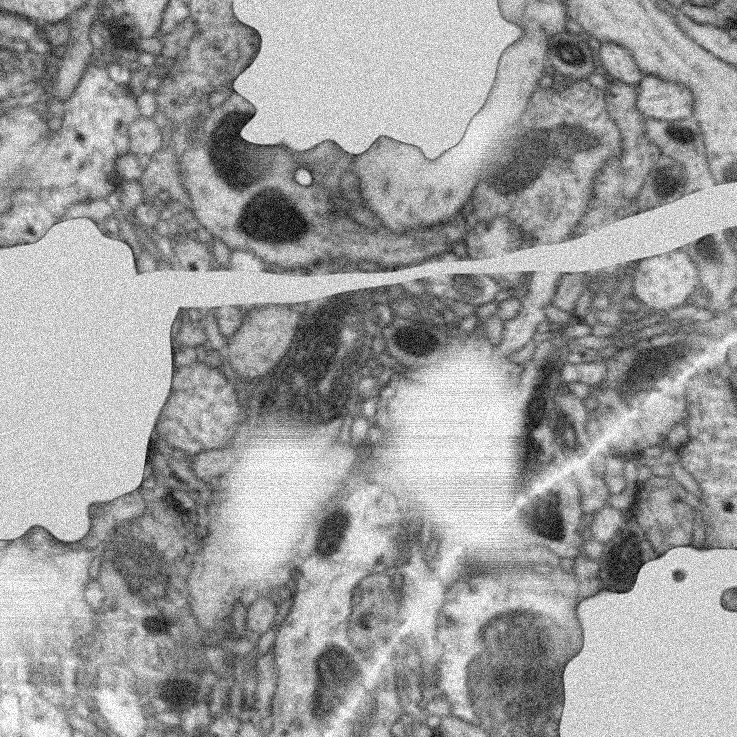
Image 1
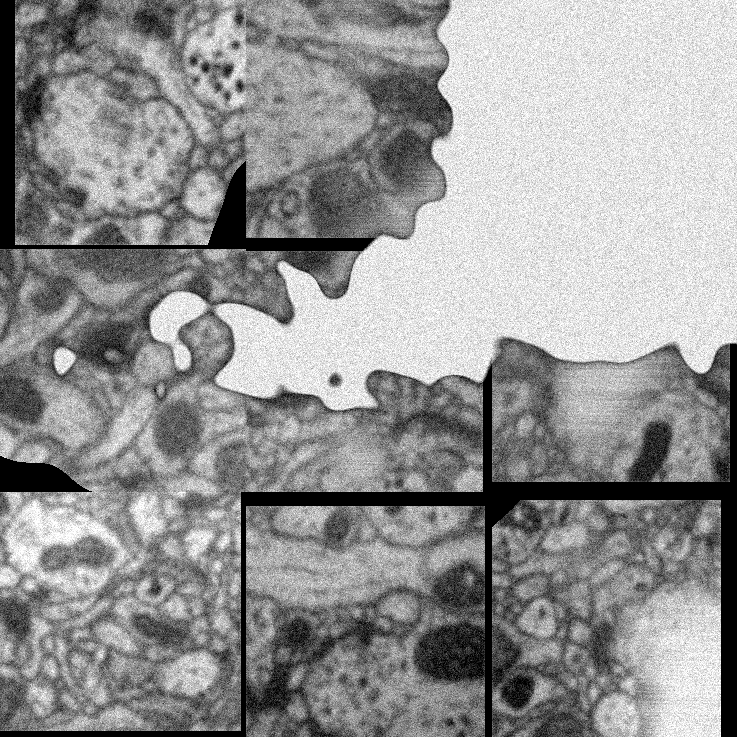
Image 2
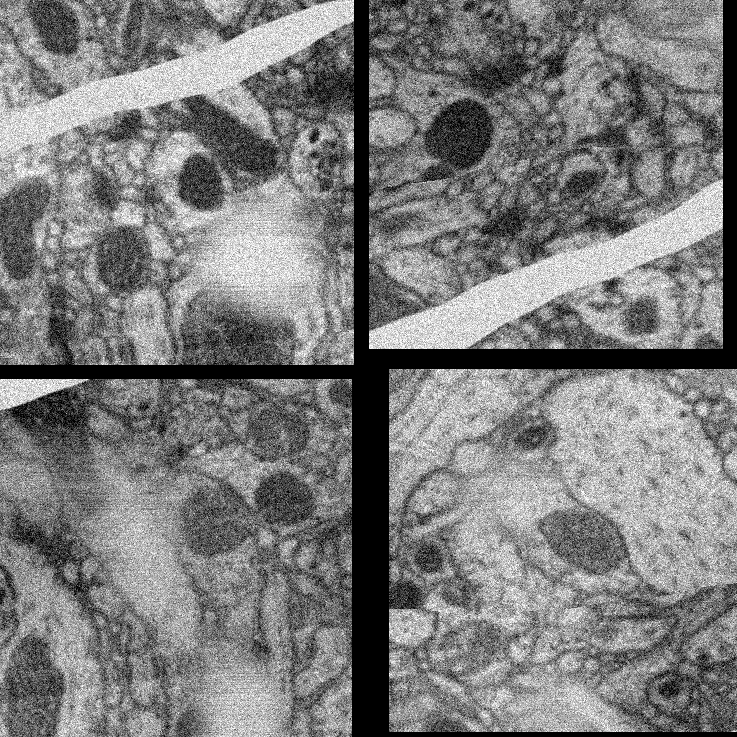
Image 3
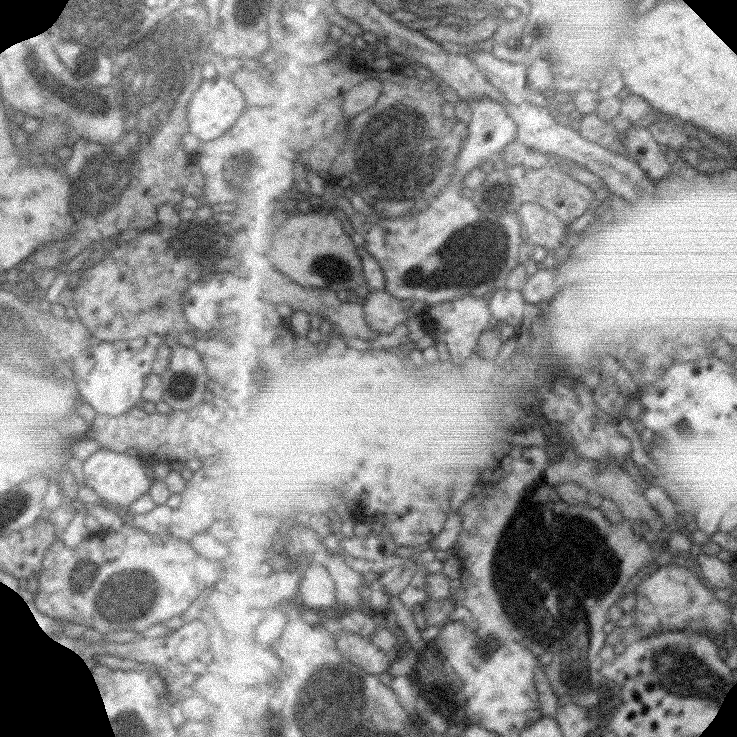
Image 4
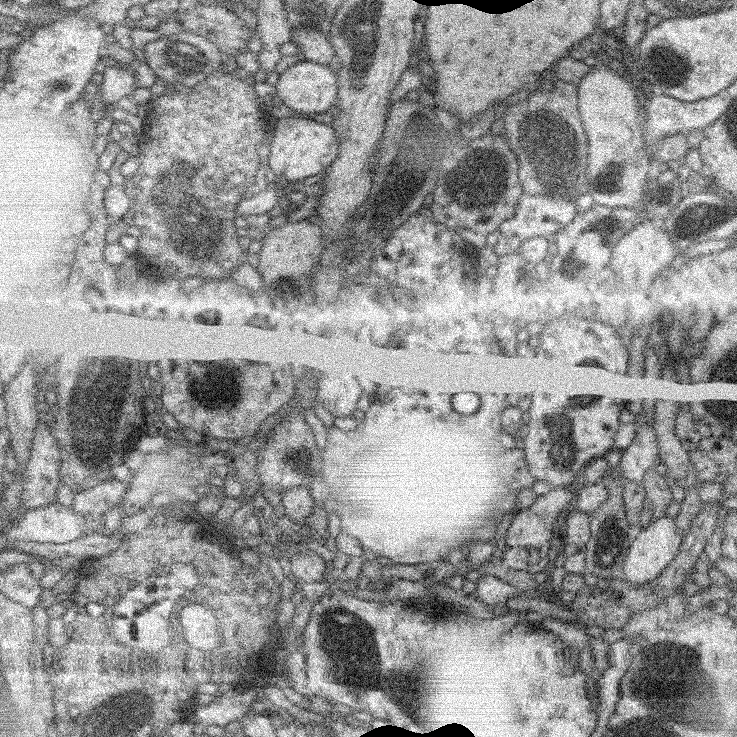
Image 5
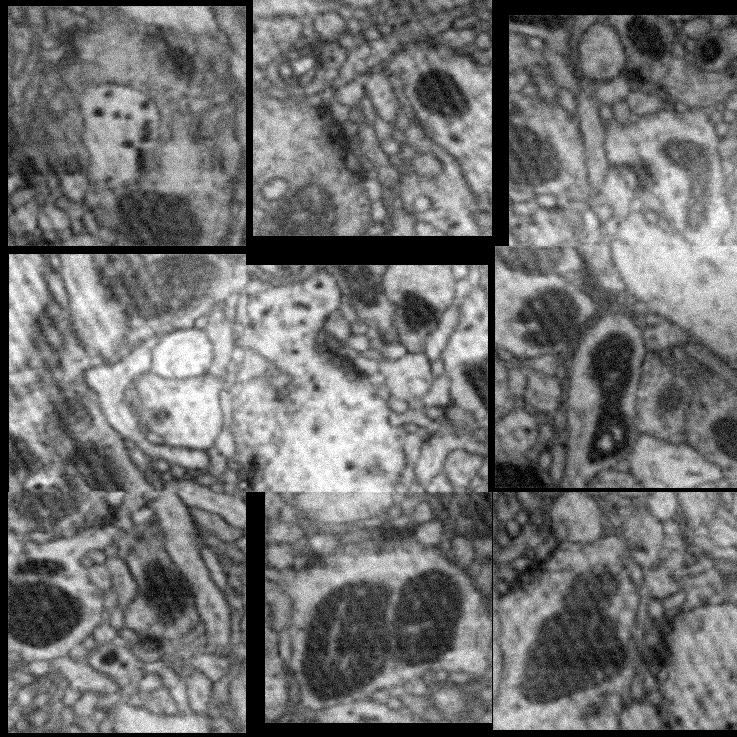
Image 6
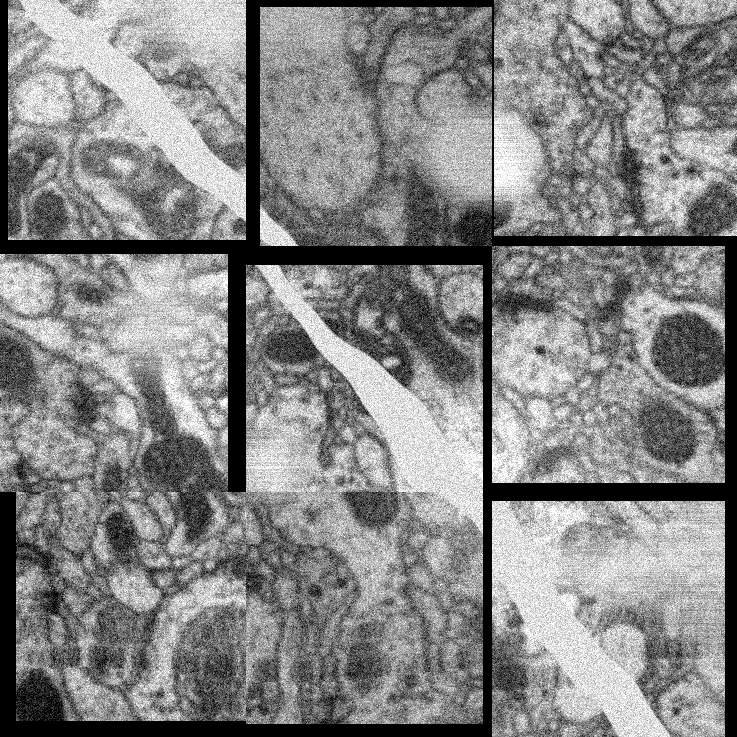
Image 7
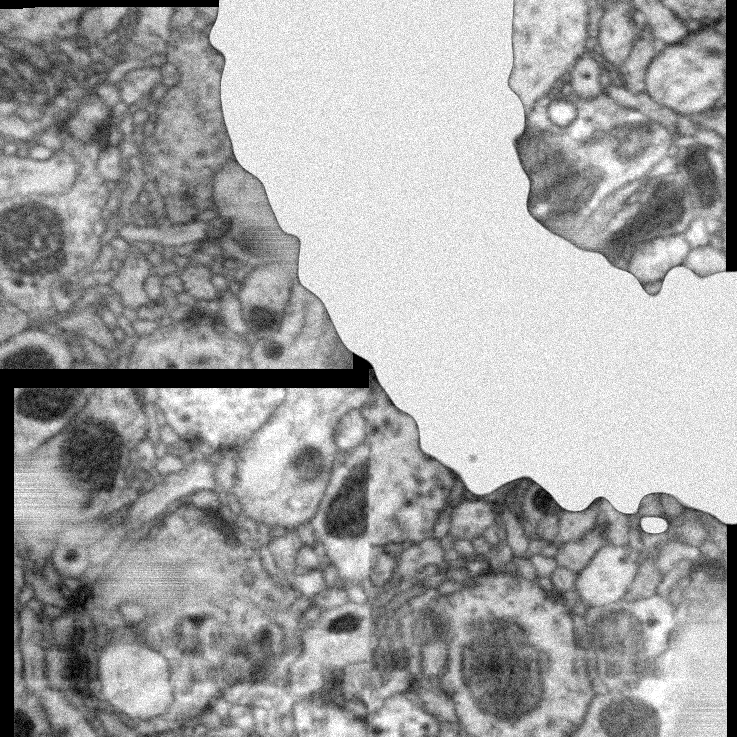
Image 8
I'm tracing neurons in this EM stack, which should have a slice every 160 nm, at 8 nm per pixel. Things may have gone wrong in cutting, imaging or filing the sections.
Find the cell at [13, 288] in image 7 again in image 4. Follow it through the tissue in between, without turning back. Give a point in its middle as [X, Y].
[119, 480]

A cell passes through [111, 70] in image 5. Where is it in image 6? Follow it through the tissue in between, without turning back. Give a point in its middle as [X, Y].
[375, 86]

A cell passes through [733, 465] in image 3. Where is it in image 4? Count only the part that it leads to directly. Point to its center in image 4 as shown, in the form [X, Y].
[214, 107]

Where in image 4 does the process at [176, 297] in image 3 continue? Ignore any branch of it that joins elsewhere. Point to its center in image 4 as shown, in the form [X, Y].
[470, 682]

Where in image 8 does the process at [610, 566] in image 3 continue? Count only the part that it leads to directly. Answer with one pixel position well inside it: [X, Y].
[556, 178]

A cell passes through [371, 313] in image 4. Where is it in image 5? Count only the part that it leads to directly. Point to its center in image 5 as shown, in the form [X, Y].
[340, 391]

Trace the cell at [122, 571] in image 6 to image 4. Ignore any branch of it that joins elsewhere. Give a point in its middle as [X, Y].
[542, 229]

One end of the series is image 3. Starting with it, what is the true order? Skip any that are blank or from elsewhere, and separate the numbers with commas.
3, 1, 7, 8, 2, 5, 6, 4

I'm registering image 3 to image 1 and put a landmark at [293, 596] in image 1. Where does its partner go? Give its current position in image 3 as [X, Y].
[64, 571]

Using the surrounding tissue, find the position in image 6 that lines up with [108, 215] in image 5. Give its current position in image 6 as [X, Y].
[377, 219]

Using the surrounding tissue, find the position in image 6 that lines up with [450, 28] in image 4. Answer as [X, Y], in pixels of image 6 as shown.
[424, 183]

